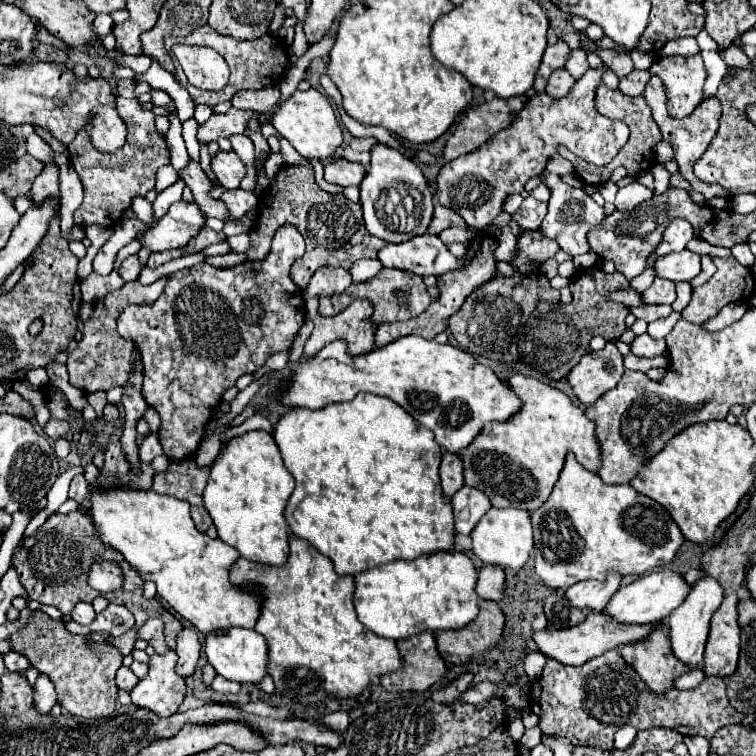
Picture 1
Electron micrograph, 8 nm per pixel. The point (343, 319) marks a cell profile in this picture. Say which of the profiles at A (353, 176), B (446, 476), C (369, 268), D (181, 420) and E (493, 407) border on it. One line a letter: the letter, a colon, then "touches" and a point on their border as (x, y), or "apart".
A: apart
B: apart
C: apart
D: touches (305, 307)
E: touches (347, 349)

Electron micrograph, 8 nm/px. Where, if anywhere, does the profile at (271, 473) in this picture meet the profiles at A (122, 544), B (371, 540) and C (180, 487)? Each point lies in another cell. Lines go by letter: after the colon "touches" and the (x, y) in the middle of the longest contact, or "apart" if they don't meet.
A: touches (230, 545)
B: touches (293, 479)
C: touches (202, 499)

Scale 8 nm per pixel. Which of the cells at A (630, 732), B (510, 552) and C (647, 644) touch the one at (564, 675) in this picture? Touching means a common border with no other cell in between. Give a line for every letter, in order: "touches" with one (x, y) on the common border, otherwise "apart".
A: touches (621, 727)
B: apart
C: touches (640, 675)

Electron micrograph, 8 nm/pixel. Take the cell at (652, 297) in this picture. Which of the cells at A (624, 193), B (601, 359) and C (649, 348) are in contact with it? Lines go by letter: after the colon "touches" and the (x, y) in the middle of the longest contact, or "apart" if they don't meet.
A: apart
B: apart
C: apart

